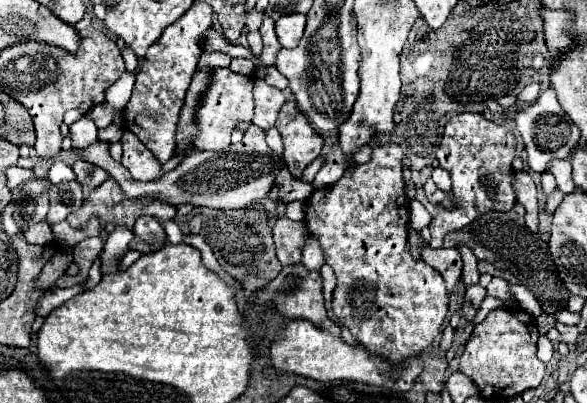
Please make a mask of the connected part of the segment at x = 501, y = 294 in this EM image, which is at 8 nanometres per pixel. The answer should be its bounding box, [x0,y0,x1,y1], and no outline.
[487,277,517,301]

